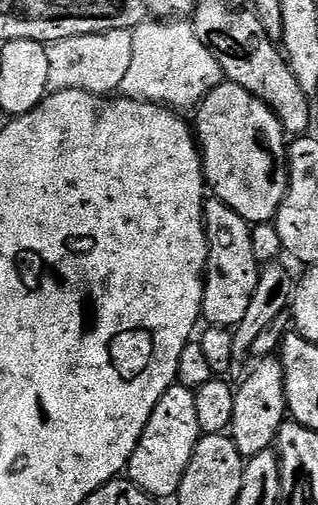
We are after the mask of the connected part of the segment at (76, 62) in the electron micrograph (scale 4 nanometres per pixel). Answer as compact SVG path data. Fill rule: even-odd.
M108 30L102 34L71 36L47 45L47 84L50 91L82 90L102 96L120 91L123 76L131 64L131 33L128 30Z

